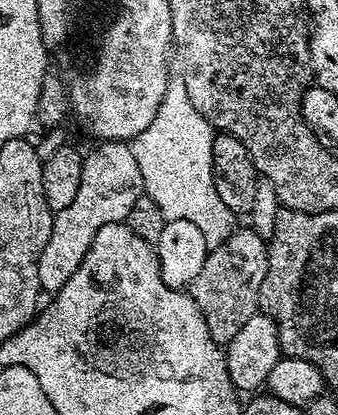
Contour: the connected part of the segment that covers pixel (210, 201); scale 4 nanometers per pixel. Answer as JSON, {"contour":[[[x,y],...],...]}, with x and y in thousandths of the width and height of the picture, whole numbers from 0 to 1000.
{"contour":[[[509,198],[500,200],[491,227],[467,255],[467,275],[456,275],[444,304],[432,304],[385,347],[396,383],[408,390],[408,410],[420,410],[429,465],[450,480],[456,496],[479,506],[488,530],[574,535],[574,545],[598,554],[598,573],[615,593],[660,588],[663,576],[692,554],[692,516],[657,487],[657,477],[645,477],[645,458],[633,458],[630,325],[633,313],[609,294],[609,284],[598,284],[598,275],[574,265],[574,246],[562,246],[562,234],[550,229],[550,207]]]}

